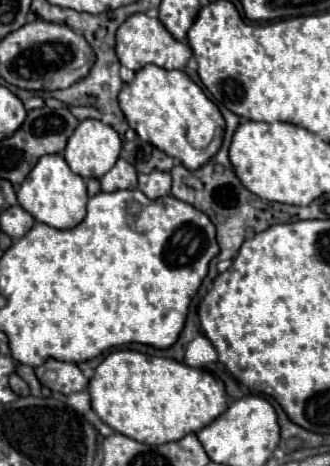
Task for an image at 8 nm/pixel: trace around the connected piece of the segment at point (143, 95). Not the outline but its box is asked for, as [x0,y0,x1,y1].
[118,65,226,171]

